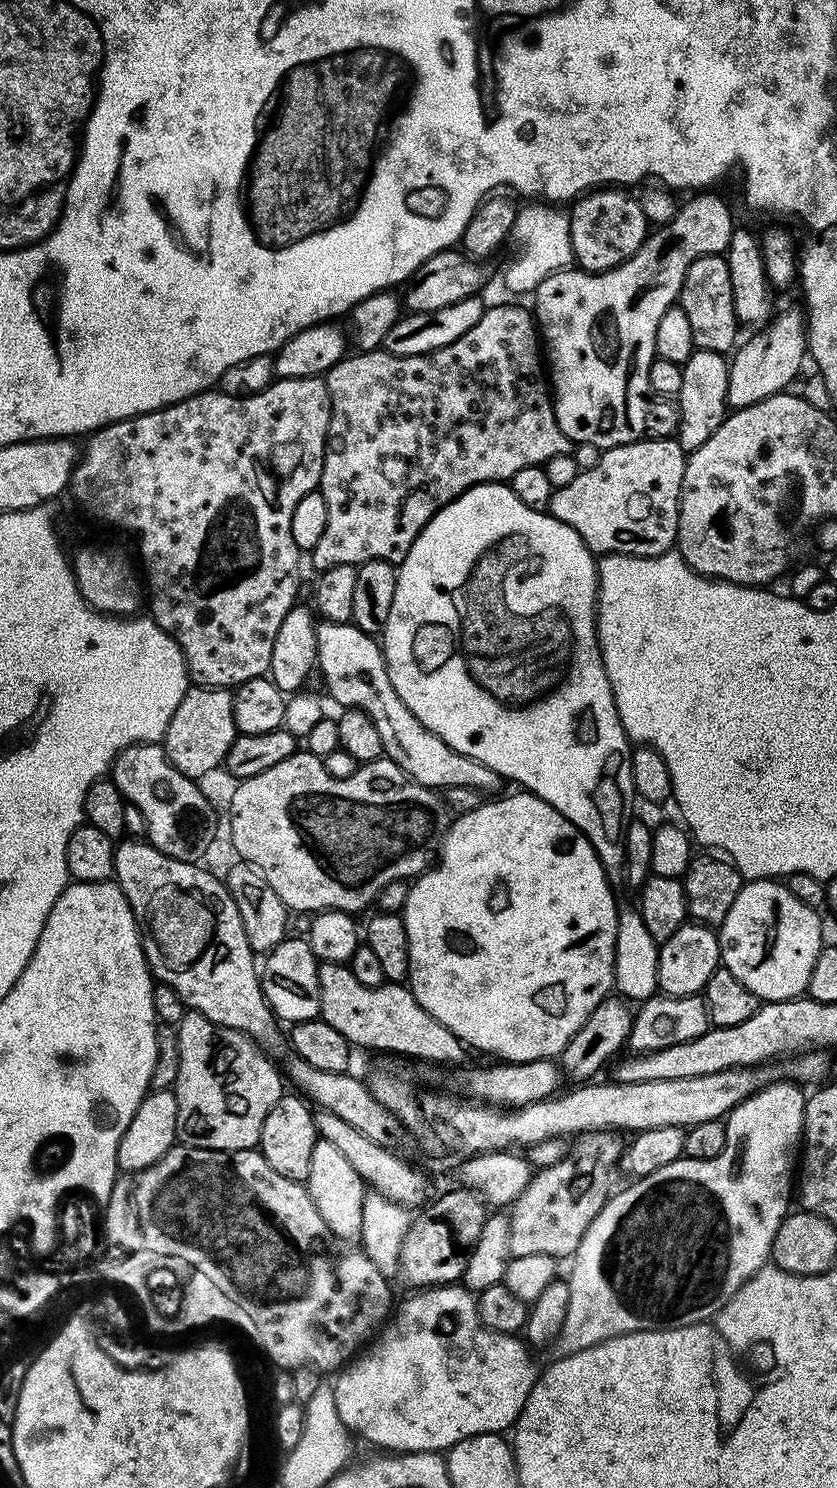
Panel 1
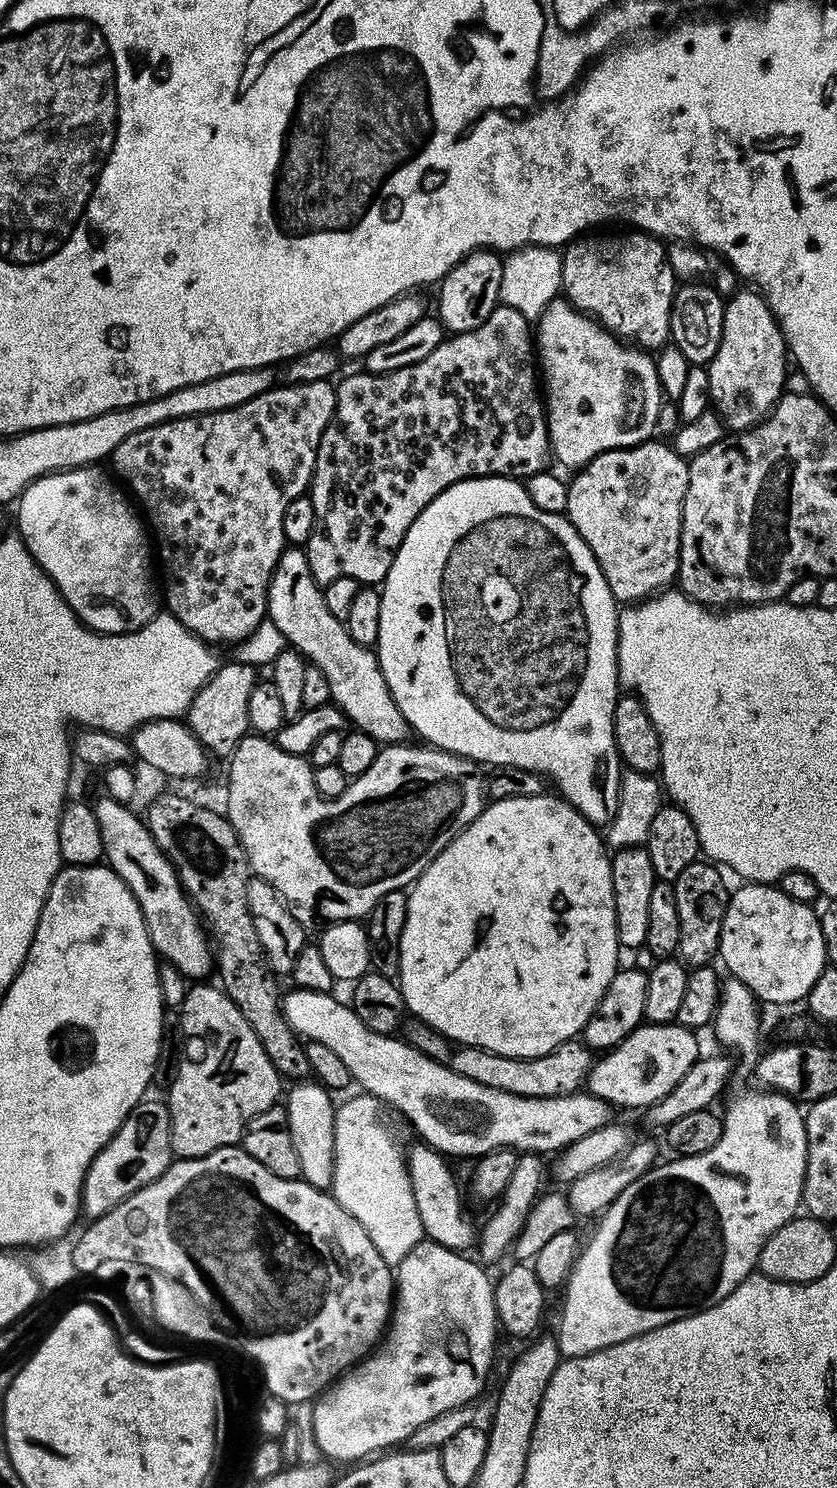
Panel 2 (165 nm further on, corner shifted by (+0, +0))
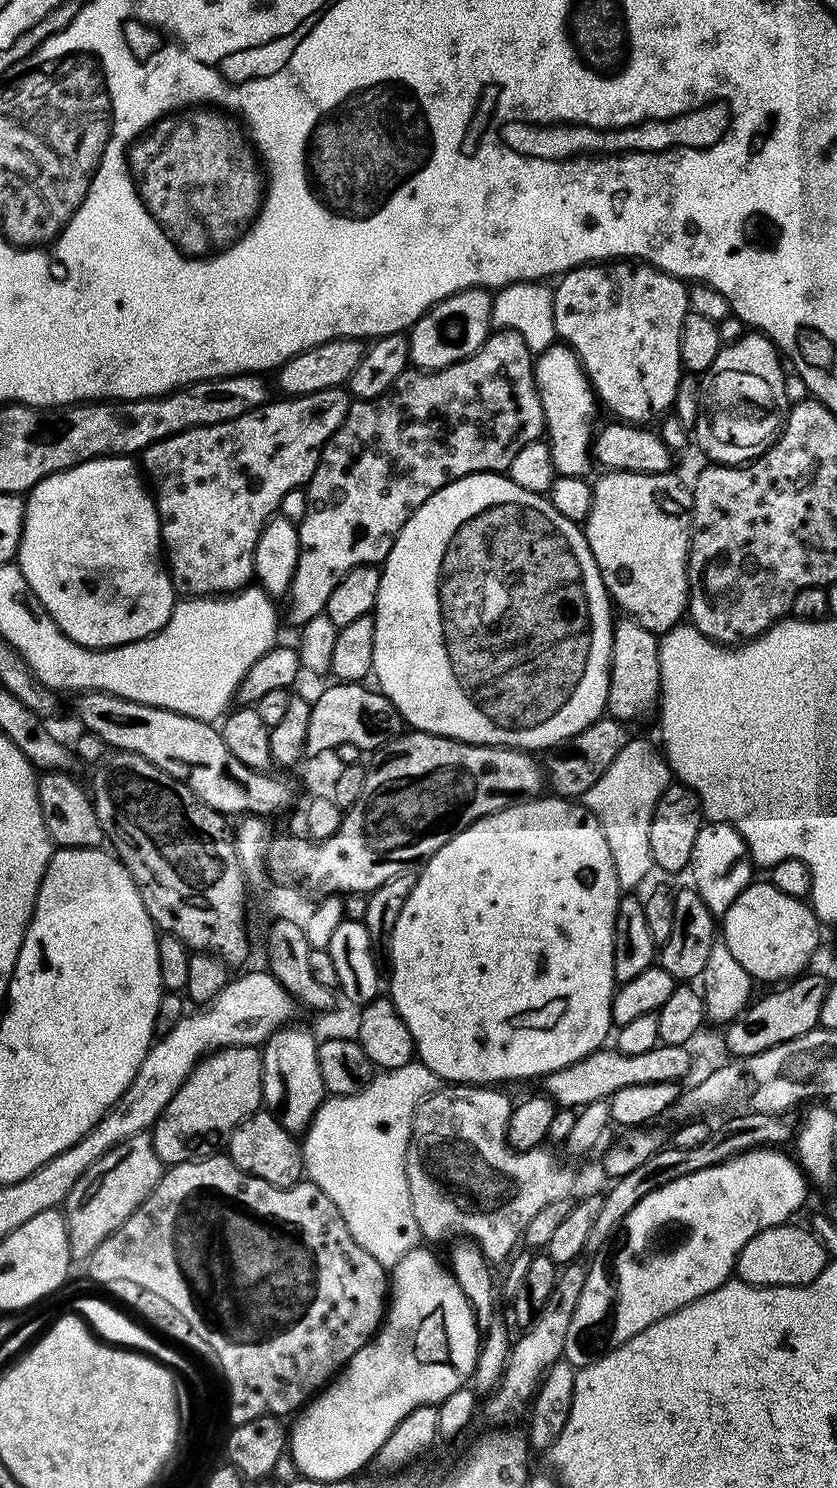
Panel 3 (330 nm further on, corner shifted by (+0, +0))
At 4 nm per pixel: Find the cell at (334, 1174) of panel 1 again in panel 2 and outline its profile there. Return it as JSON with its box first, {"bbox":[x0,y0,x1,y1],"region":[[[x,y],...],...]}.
{"bbox":[283,1082,337,1189],"region":[[[296,1082],[291,1087],[289,1092],[287,1089],[283,1106],[290,1126],[290,1139],[294,1141],[294,1150],[298,1153],[300,1176],[310,1186],[331,1189],[334,1178],[334,1122],[337,1109],[337,1105],[332,1104],[333,1093],[319,1082]]]}

